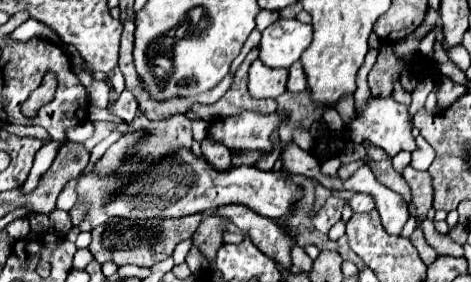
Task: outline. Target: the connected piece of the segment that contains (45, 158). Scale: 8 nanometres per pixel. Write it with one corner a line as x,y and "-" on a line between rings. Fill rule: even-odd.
50,141
50,143
46,143
46,145
36,153
32,171
30,171
30,175
28,175
28,181
22,185
22,191
24,191
24,193
32,193
32,191
36,189
40,177
42,177
42,175
46,173
46,169
52,165
52,161
54,161
54,157
58,155
60,147
62,147
60,141
58,141
58,143
56,143
56,141

